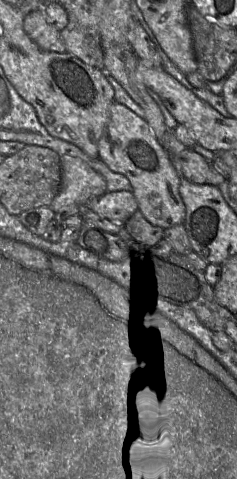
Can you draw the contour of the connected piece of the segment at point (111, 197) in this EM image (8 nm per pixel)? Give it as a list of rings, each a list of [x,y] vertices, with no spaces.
[[[130,191],[106,192],[104,195],[94,197],[88,206],[99,216],[122,224],[138,210],[138,204]]]

